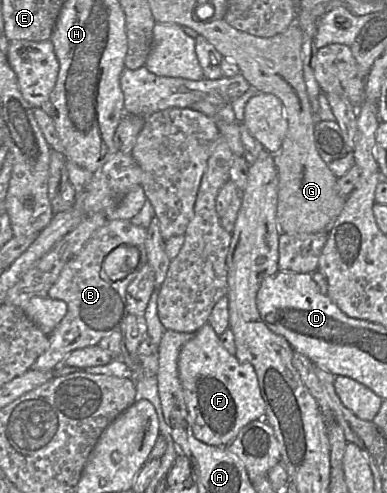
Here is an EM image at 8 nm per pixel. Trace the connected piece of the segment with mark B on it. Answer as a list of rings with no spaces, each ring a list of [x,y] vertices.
[[[130,219],[106,220],[66,263],[58,279],[47,293],[49,298],[66,303],[66,314],[49,336],[48,348],[32,364],[31,369],[54,370],[71,351],[98,345],[102,338],[119,330],[123,319],[128,314],[126,309],[127,287],[135,279],[138,270],[134,270],[124,279],[111,280],[103,271],[102,263],[113,249],[125,244],[137,247],[141,252],[141,265],[147,264],[144,249],[147,236],[147,228],[134,225]]]

